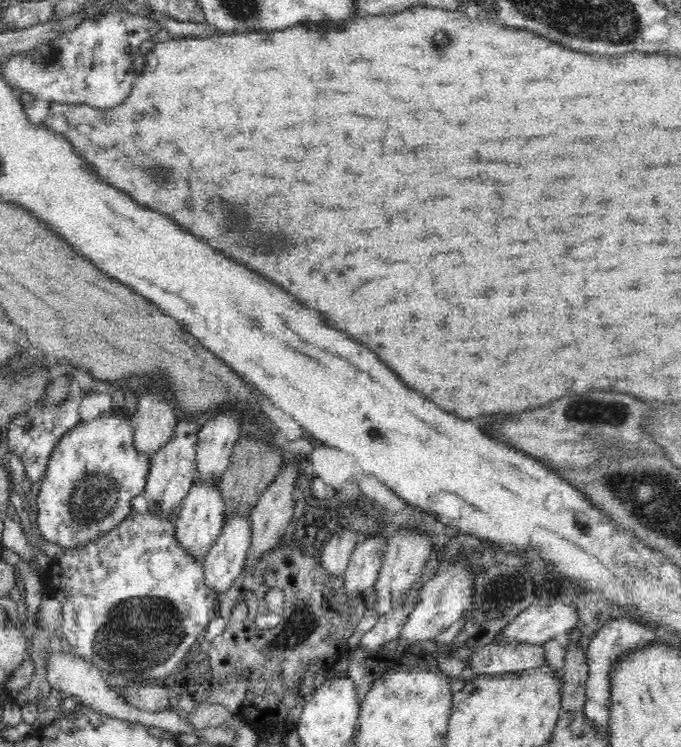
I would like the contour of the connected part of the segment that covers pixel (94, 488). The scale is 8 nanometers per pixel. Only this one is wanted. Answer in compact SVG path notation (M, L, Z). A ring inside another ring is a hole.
M111 405L96 418L80 419L58 438L52 447L44 477L40 480L37 498L37 524L45 540L64 549L87 545L110 534L127 519L133 511L132 500L146 490L152 468L150 453L136 447L135 436L135 413L124 405Z

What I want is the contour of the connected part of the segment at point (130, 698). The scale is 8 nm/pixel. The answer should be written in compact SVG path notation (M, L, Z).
M144 680L140 683L130 682L129 686L124 687L122 695L126 702L132 706L136 706L141 710L166 710L168 706L169 692L167 686L158 686L156 682L150 684L151 681Z

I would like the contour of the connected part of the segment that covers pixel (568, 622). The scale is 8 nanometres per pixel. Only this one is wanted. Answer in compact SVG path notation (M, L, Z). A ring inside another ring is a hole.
M558 600L532 604L500 636L508 640L544 644L548 638L565 637L580 622L580 606L558 606Z

